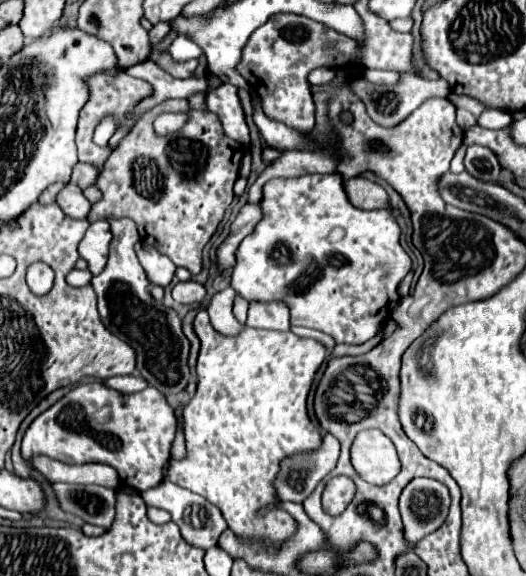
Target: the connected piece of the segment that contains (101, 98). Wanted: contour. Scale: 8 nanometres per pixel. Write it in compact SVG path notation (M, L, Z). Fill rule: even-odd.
M103 72L97 74L93 78L89 78L89 90L91 90L91 98L89 102L83 106L81 114L79 114L79 124L77 124L77 150L79 150L79 162L85 164L93 164L97 168L97 174L103 172L103 164L105 160L111 156L111 146L97 146L93 142L93 132L97 128L97 124L105 118L105 116L113 116L117 122L117 128L121 126L135 126L137 118L133 116L135 108L149 96L153 96L153 86L145 80L139 78L131 78L129 74L121 72L117 76L113 76L111 72Z

